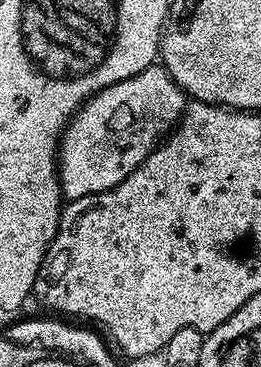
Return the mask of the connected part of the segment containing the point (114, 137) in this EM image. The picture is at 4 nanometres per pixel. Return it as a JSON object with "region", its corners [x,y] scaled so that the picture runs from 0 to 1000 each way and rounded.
{"region":[[[617,177],[552,188],[536,202],[368,253],[284,311],[230,371],[215,441],[241,534],[257,545],[303,542],[379,531],[460,504],[460,493],[502,477],[586,417],[590,403],[678,346],[682,327],[697,322],[697,305],[716,289],[716,262]]]}

